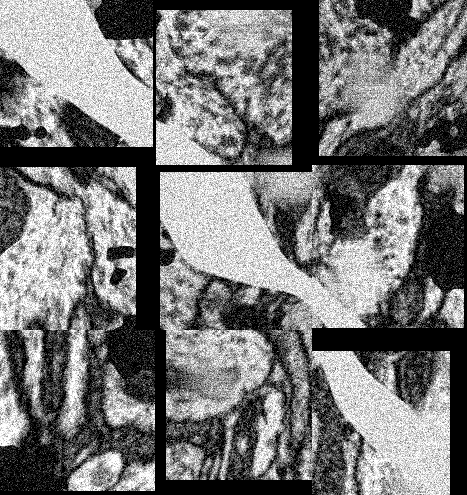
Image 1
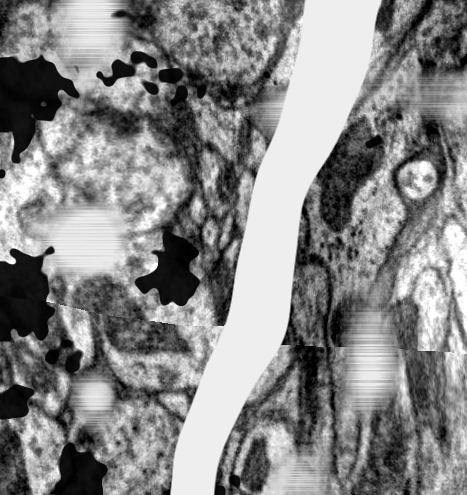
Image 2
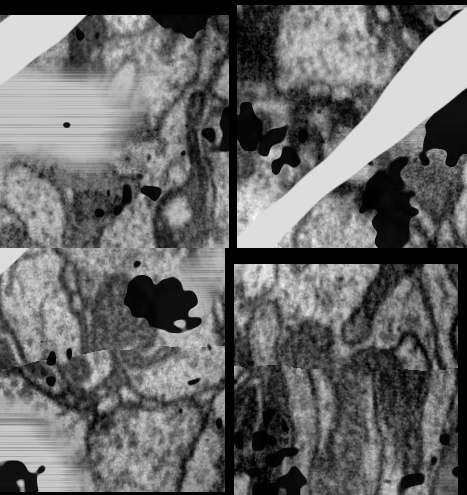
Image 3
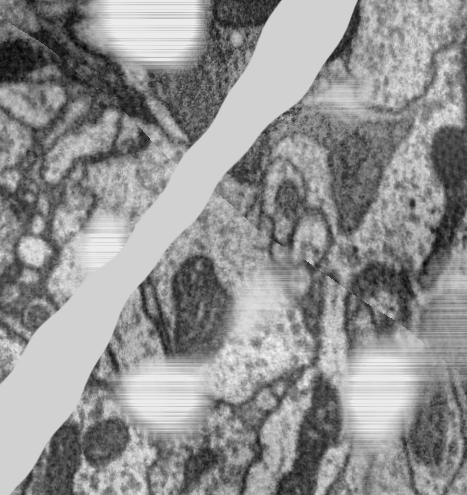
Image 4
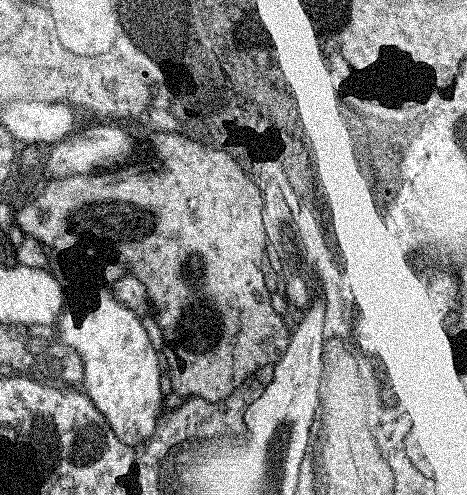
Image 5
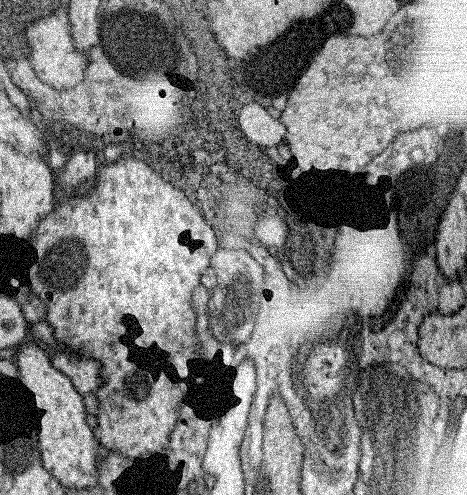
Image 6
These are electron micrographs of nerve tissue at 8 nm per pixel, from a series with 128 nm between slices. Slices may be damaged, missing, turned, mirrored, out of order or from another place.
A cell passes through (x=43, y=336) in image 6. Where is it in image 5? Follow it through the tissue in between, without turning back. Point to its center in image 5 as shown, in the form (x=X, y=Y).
(x=132, y=290)

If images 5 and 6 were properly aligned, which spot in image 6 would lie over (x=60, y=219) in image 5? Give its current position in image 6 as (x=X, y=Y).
(x=43, y=257)

